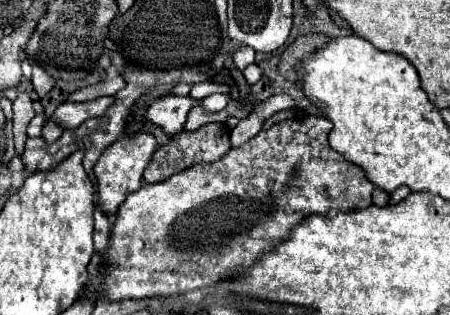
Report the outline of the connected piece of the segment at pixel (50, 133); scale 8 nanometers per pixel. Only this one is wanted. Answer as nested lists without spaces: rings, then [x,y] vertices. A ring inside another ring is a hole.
[[[51,120],[51,122],[47,122],[47,124],[43,126],[43,138],[45,138],[47,142],[55,142],[61,134],[63,134],[63,132],[61,132],[61,126],[59,126],[59,124],[55,124],[53,120]]]

